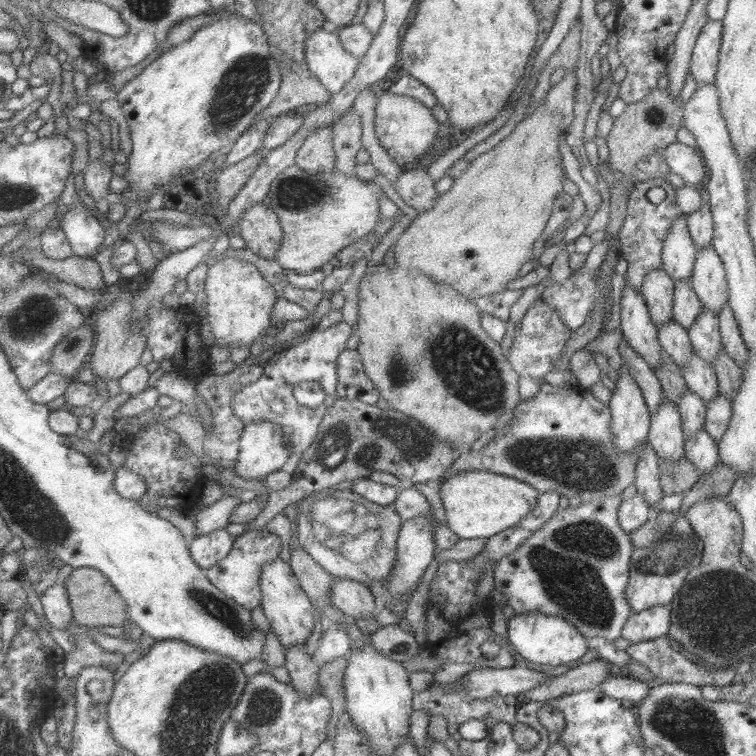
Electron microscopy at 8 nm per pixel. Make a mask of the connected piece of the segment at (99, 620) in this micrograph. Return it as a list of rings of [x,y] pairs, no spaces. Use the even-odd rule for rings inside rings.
[[[92,567],[77,568],[65,581],[68,586],[69,598],[75,611],[75,620],[90,628],[100,626],[124,626],[130,619],[131,607],[120,590],[112,584],[103,570]]]

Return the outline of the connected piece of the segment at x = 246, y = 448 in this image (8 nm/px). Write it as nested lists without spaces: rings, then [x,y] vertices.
[[[258,421],[247,425],[246,432],[240,441],[240,453],[238,460],[233,463],[239,476],[243,478],[258,478],[266,480],[278,470],[283,470],[284,466],[294,458],[292,448],[286,442],[286,431],[282,425],[274,423],[274,421]]]

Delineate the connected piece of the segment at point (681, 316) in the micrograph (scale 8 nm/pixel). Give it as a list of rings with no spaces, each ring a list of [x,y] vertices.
[[[691,277],[680,279],[675,282],[674,291],[673,317],[686,330],[690,329],[703,309],[702,301],[692,289],[691,283]]]

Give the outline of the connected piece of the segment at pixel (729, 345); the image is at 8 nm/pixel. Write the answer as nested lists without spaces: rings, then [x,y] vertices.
[[[726,304],[722,307],[722,311],[718,313],[718,320],[724,351],[736,361],[736,364],[744,365],[748,361],[750,353],[744,339],[742,339],[738,321],[736,321],[730,305]]]

